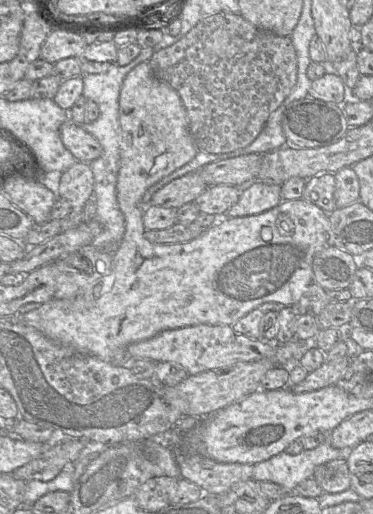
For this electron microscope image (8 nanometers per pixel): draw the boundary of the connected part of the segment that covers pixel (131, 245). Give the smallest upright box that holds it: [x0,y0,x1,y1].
[16,61,328,366]

